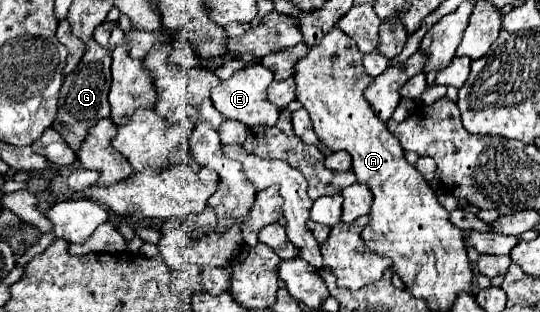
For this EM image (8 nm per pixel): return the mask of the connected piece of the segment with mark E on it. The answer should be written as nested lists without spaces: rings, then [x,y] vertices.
[[[262,64],[238,70],[232,74],[232,78],[220,82],[214,90],[212,90],[212,102],[214,108],[226,118],[226,120],[236,120],[242,122],[244,126],[252,128],[252,126],[274,126],[278,122],[280,116],[280,108],[274,106],[268,96],[266,96],[266,88],[272,82],[272,72],[268,68],[264,68]]]

